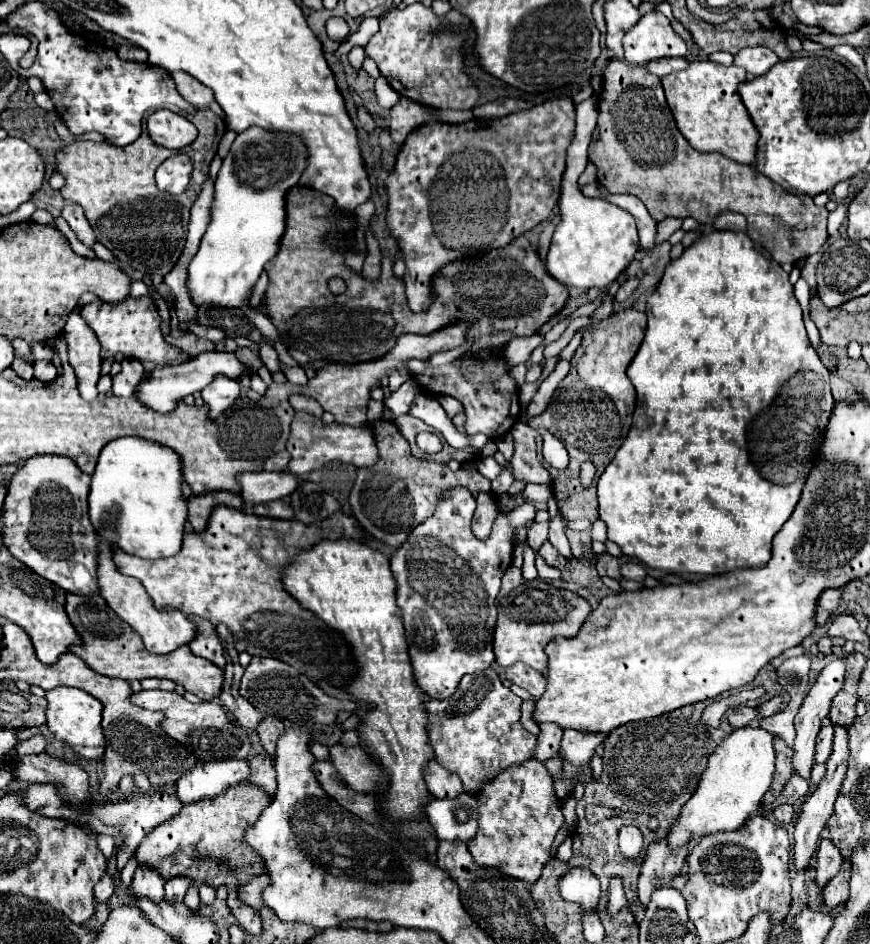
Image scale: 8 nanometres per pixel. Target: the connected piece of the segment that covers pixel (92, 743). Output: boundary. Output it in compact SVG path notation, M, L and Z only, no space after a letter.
M69 686L47 690L45 698L47 698L47 726L55 734L55 738L71 744L73 750L83 758L89 760L103 758L105 736L101 730L101 710L103 710L101 702L91 694Z

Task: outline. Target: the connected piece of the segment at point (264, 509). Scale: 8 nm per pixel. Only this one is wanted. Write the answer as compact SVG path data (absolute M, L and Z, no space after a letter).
M273 500L265 504L255 504L253 514L267 516L267 518L277 518L277 520L291 520L293 518L293 508L285 500Z

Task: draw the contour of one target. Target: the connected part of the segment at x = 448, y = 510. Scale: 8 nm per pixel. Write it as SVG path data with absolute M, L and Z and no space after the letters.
M463 486L445 490L439 494L439 502L435 514L429 516L409 538L397 548L391 556L391 572L397 582L397 606L401 608L407 652L411 658L415 684L429 696L437 700L449 698L461 678L471 672L487 670L495 662L493 654L493 630L497 622L495 598L501 588L501 576L511 564L513 558L513 532L531 520L535 520L535 506L525 502L511 514L499 514L493 524L491 536L487 540L479 540L471 532L471 518L475 512L475 498Z

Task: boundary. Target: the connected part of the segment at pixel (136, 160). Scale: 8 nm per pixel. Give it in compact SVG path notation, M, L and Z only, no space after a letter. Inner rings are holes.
M197 110L193 116L193 122L199 130L195 142L183 150L167 150L157 146L148 134L147 118L150 114L150 111L144 114L141 138L131 146L117 148L107 142L73 142L57 152L57 170L65 176L65 186L61 188L63 198L85 208L91 228L97 234L97 242L111 250L123 268L127 266L131 272L165 276L173 270L183 252L189 210L199 196L199 184L203 184L203 178L209 172L209 162L213 160L217 144L227 126L223 118L211 110ZM175 152L185 152L193 162L191 184L181 196L161 192L155 182L157 166Z

